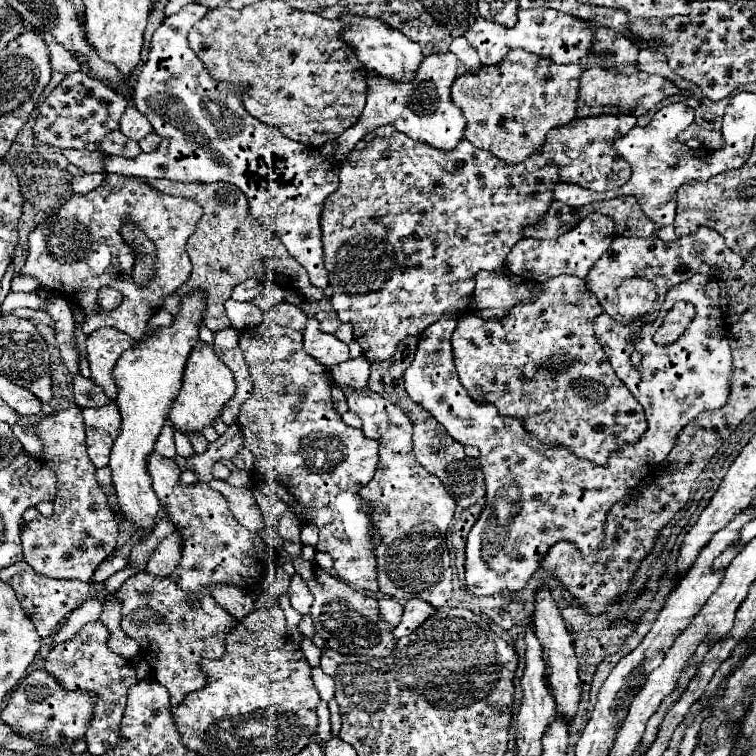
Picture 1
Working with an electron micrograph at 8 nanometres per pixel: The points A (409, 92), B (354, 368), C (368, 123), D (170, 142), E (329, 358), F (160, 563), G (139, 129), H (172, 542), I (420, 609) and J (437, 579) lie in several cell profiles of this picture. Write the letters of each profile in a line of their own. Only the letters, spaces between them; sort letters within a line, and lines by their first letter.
A C
B
D
E
F H
G
I
J

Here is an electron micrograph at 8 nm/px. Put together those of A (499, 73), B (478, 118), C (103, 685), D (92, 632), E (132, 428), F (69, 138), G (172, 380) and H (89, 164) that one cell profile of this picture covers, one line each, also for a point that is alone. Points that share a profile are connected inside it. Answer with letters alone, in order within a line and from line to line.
A B
C D
E G
F
H

